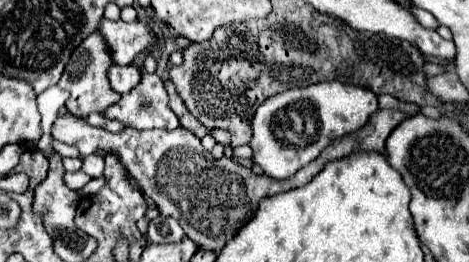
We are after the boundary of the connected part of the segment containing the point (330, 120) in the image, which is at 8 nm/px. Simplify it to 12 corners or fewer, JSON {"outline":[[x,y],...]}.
{"outline":[[322,81],[268,97],[252,159],[290,179],[376,113],[370,89]]}

